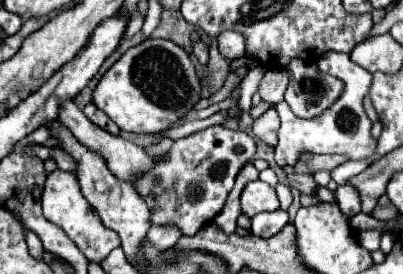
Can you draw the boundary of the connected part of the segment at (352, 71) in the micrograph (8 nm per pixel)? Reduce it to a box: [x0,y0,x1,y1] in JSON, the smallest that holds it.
[275,51,377,167]

